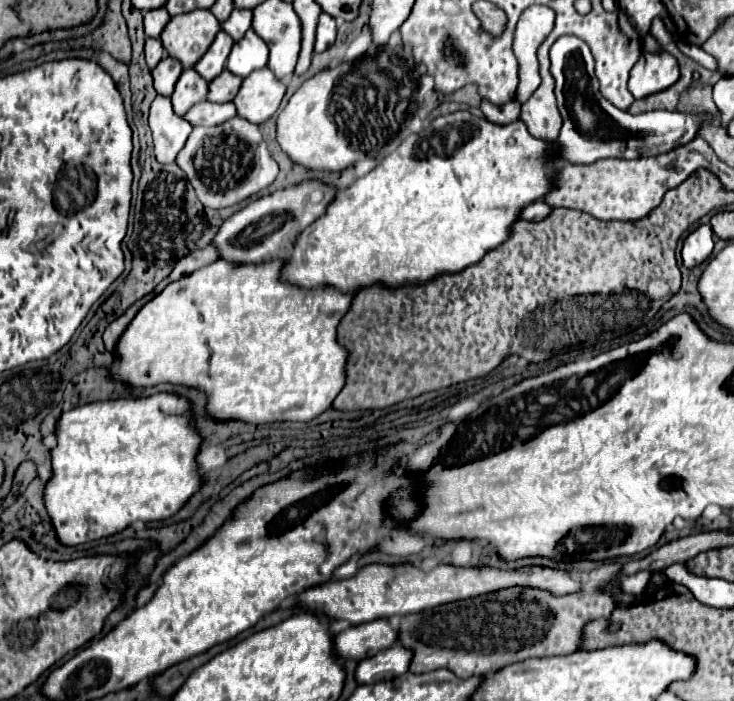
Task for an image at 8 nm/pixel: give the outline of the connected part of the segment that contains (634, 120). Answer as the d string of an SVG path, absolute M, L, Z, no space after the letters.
M562 35L550 47L550 73L554 69L554 95L558 111L562 115L562 129L556 145L556 157L560 163L590 165L600 159L640 159L668 153L684 143L692 141L700 127L714 119L714 115L686 115L678 111L648 111L630 115L616 109L600 93L598 79L594 75L594 59L588 45L572 35Z

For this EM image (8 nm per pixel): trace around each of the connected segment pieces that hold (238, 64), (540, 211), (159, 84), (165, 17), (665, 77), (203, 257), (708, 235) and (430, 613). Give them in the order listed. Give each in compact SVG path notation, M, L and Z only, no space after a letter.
M250 29L240 41L234 43L226 61L226 69L238 77L248 77L252 71L266 67L266 61L268 61L268 47Z
M536 201L536 203L530 203L528 207L520 209L520 219L524 219L524 221L540 221L540 219L544 219L544 215L548 215L548 211L552 211L552 207L548 207L546 203Z
M164 57L160 59L158 67L152 69L152 77L154 77L154 89L158 91L158 95L166 95L170 97L174 91L174 85L182 73L182 63L174 57Z
M164 7L160 9L152 9L144 15L144 29L148 37L160 37L160 33L164 31L166 23L170 21L168 11L164 11Z
M642 53L636 67L632 67L630 71L628 91L632 91L634 99L644 99L672 87L678 79L680 67L670 53Z
M208 245L208 247L200 249L200 251L188 253L186 257L182 257L182 259L176 261L176 267L174 267L174 271L170 273L170 277L166 279L166 283L178 281L180 277L190 275L190 273L194 273L196 269L202 269L202 267L214 263L216 259L218 259L218 255L216 255L216 247L212 247L212 245Z
M708 225L698 227L696 231L692 231L686 239L684 239L684 247L682 247L682 259L684 265L688 269L700 265L702 261L706 261L710 257L714 249L714 241L712 241L712 229Z
M604 563L594 569L590 581L572 595L554 597L548 595L548 591L510 587L494 595L480 595L480 599L446 603L398 619L398 643L412 651L410 673L420 675L434 669L448 669L460 679L486 675L530 657L570 655L578 649L582 627L596 617L608 619L616 607L614 599L600 591L616 579L626 593L640 595L650 581L650 573L640 571L624 577L620 575L620 565Z

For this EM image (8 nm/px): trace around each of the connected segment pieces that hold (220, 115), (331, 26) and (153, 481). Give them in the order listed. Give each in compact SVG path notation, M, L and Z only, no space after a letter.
M200 101L192 105L186 113L184 119L192 127L216 127L228 119L236 117L236 107L234 103L210 103L210 101Z
M320 13L318 27L316 27L316 41L314 41L314 53L326 51L336 39L336 21L328 13Z
M172 393L146 399L96 401L64 413L56 425L56 447L50 449L52 477L44 487L44 505L62 545L82 545L124 531L134 521L172 517L202 485L196 473L198 433L190 427L188 403Z

